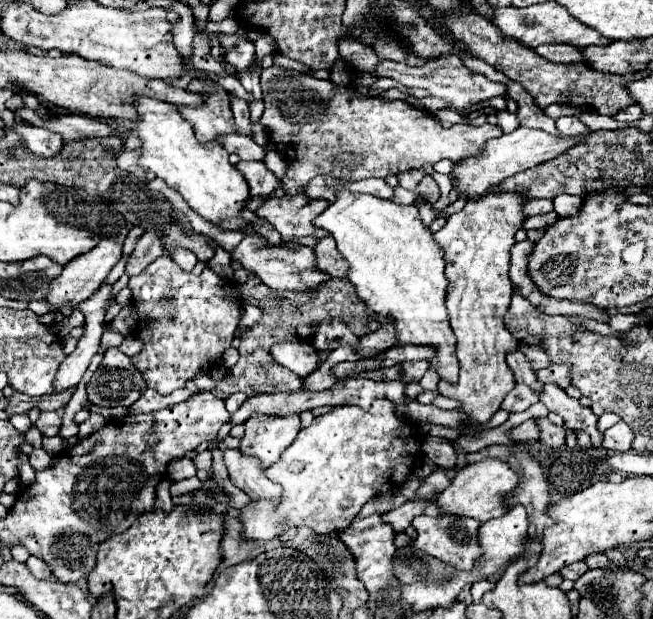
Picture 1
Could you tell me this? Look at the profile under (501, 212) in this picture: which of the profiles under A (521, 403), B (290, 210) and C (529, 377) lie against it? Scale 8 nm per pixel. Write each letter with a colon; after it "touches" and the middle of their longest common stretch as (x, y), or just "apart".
A: touches (506, 395)
B: apart
C: touches (508, 365)

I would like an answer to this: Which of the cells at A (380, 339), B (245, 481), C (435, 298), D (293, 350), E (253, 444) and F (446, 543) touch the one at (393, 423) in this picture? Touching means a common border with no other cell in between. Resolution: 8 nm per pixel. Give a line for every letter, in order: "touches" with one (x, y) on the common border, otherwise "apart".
A: apart
B: touches (275, 483)
C: apart
D: apart
E: touches (285, 448)
F: apart

